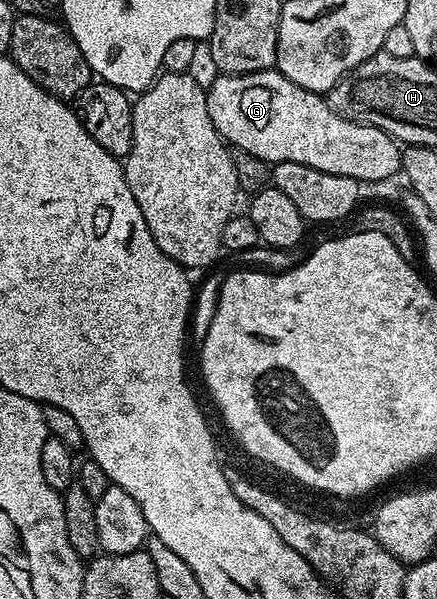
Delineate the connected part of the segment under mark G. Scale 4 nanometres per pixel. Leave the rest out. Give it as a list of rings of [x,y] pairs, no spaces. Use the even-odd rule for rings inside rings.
[[[276,70],[248,72],[245,76],[217,75],[205,97],[207,114],[211,114],[211,122],[222,140],[236,151],[251,154],[270,166],[279,162],[303,162],[303,166],[315,166],[315,170],[323,170],[323,174],[343,174],[343,178],[355,178],[358,182],[389,180],[401,172],[403,148],[392,136],[375,126],[343,118],[331,110],[324,95],[295,86],[291,78]]]

